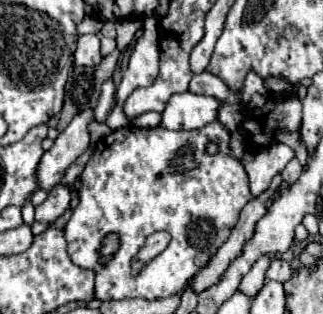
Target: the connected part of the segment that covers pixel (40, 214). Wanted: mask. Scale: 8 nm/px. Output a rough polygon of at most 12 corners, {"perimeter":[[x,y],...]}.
{"perimeter":[[57,184],[43,204],[35,206],[35,220],[53,222],[71,202],[69,188]]}

